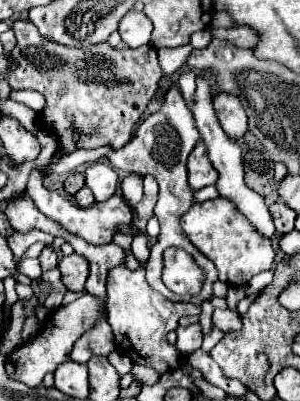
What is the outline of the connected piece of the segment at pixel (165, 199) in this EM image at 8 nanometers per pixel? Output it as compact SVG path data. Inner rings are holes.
M170 84L166 96L164 96L164 104L160 108L160 112L150 114L148 118L144 118L136 130L136 134L118 150L108 150L108 148L96 148L96 150L77 150L68 156L63 156L60 160L51 158L49 164L42 168L42 172L50 170L54 174L69 174L72 173L79 165L86 162L95 162L100 160L102 156L106 156L110 160L110 164L122 172L130 172L130 174L138 174L138 176L154 176L158 180L160 186L160 196L158 196L158 204L154 208L154 214L160 222L160 236L156 240L156 244L152 246L150 258L146 262L146 280L150 282L150 286L154 290L158 290L160 294L164 294L168 300L182 300L182 298L172 298L172 292L166 288L166 284L162 282L162 268L164 268L164 258L162 252L168 246L176 246L186 250L192 260L198 264L198 268L204 272L204 282L202 282L202 292L194 296L196 306L200 306L204 300L210 300L212 296L212 284L218 280L218 272L214 268L214 264L204 258L204 254L200 254L192 242L186 238L184 230L180 228L180 216L194 204L194 190L188 186L188 170L186 170L186 162L190 152L194 150L196 142L200 140L200 134L196 130L194 118L188 110L188 104L182 98L182 92L178 88L178 84Z

